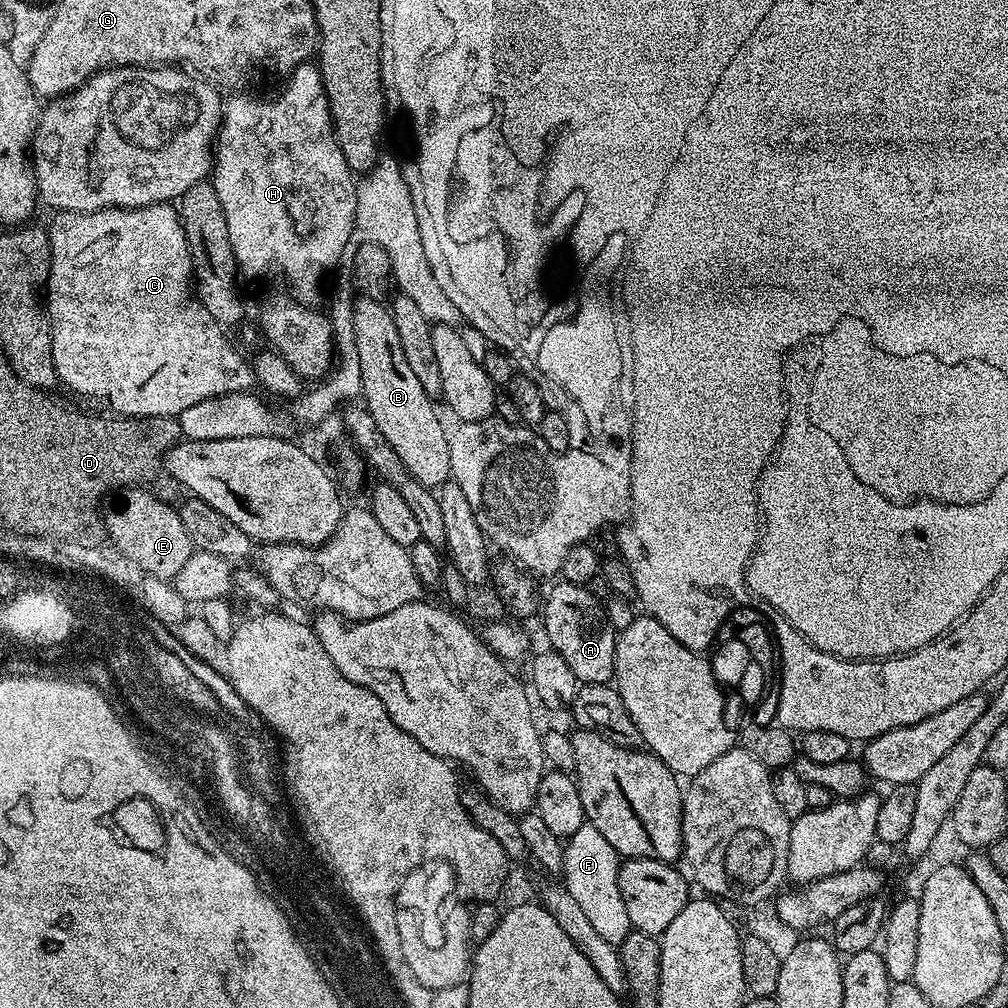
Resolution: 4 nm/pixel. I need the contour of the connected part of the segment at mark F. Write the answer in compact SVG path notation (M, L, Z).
M587 822L573 836L567 837L564 847L564 870L562 884L573 895L575 901L582 906L583 913L590 918L595 930L605 934L620 932L624 934L632 928L630 914L626 914L626 905L622 902L622 894L618 890L618 857L615 850Z

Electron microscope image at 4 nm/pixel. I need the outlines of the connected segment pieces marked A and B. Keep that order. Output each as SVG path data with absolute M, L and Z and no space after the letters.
M559 582L548 592L548 597L543 597L542 612L544 608L544 632L548 635L551 651L556 652L574 670L577 681L581 685L607 685L615 677L616 663L614 654L616 653L617 629L612 627L608 621L608 614L605 605L594 594L588 592L583 584L569 584Z
M360 294L353 302L355 345L361 366L362 400L378 422L382 438L398 454L402 466L418 483L436 490L451 477L449 433L436 413L437 405L429 399L417 376L406 362L398 329L391 311L381 301Z

